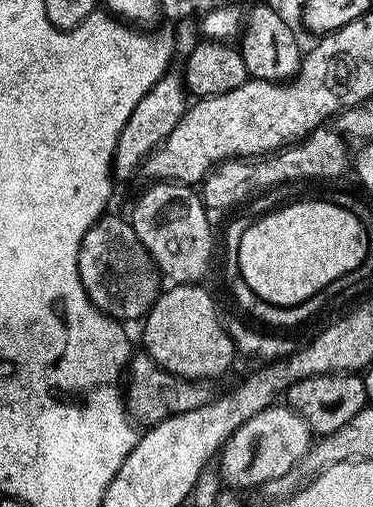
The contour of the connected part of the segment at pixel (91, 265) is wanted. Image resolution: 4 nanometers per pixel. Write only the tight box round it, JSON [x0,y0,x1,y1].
[79,213,161,320]

